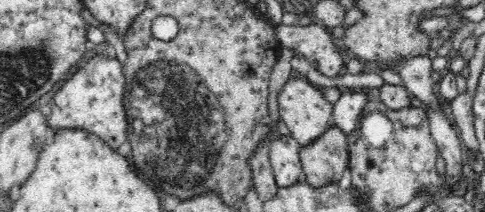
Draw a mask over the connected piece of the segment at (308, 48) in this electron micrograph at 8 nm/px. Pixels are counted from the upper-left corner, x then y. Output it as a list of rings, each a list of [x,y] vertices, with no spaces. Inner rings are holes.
[[[318,24],[276,25],[276,40],[282,47],[302,54],[315,69],[327,77],[336,77],[345,65],[332,42],[330,29]]]

